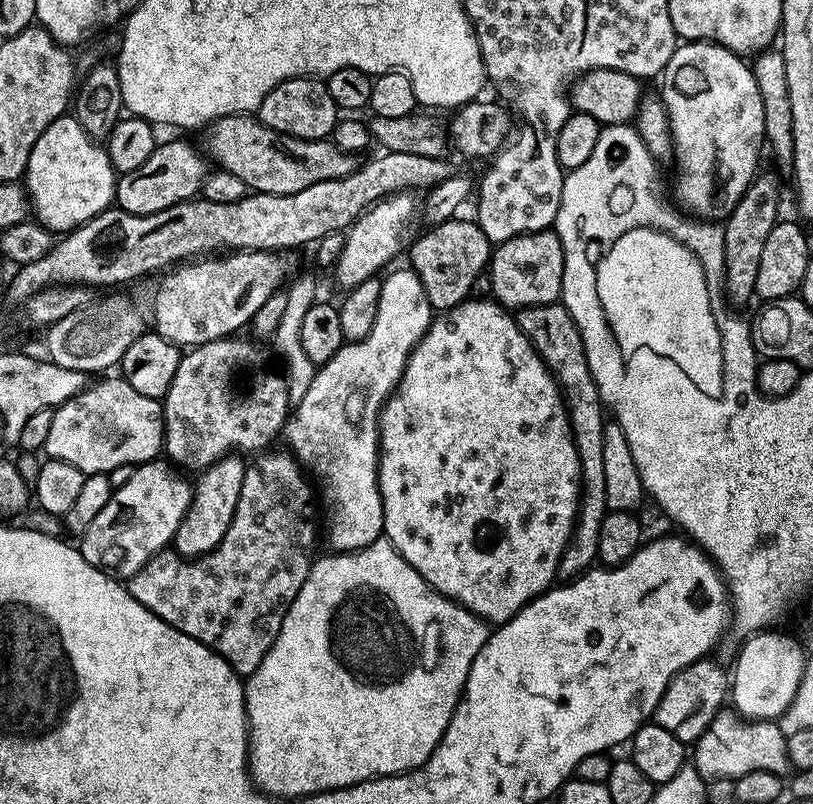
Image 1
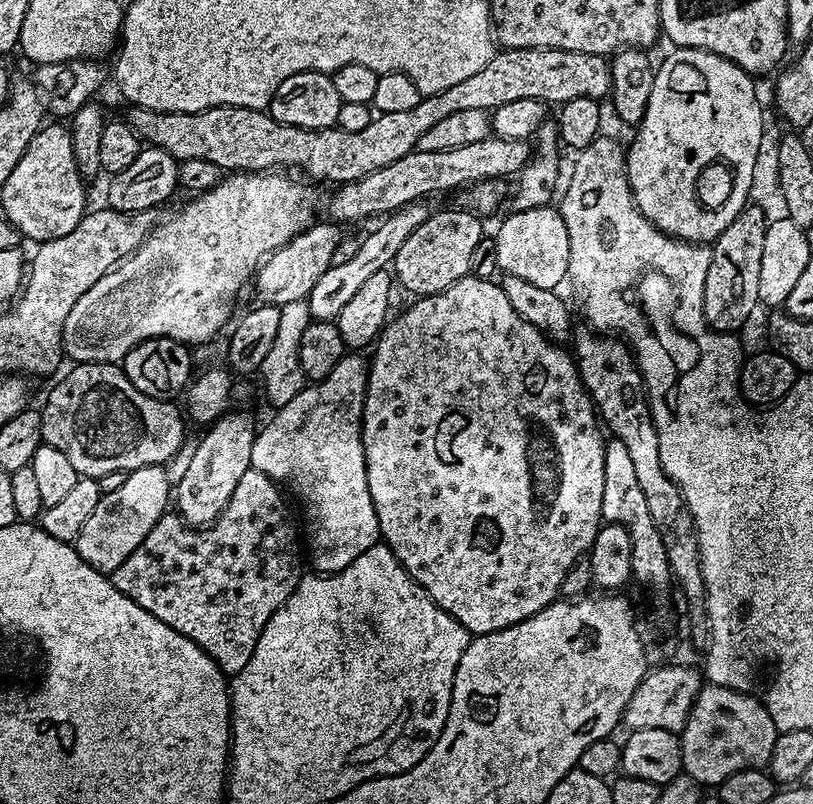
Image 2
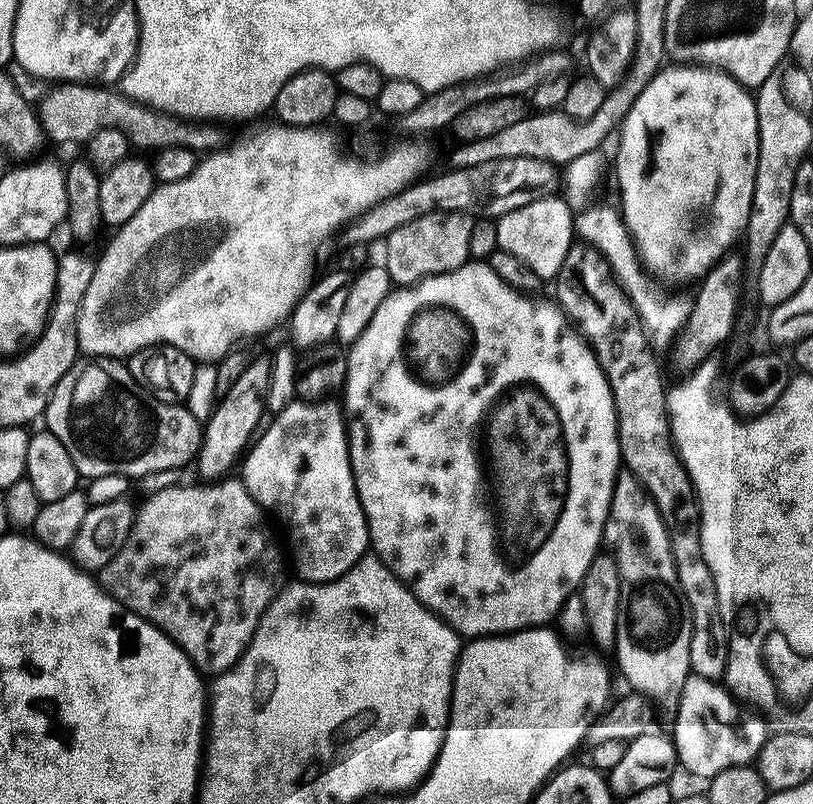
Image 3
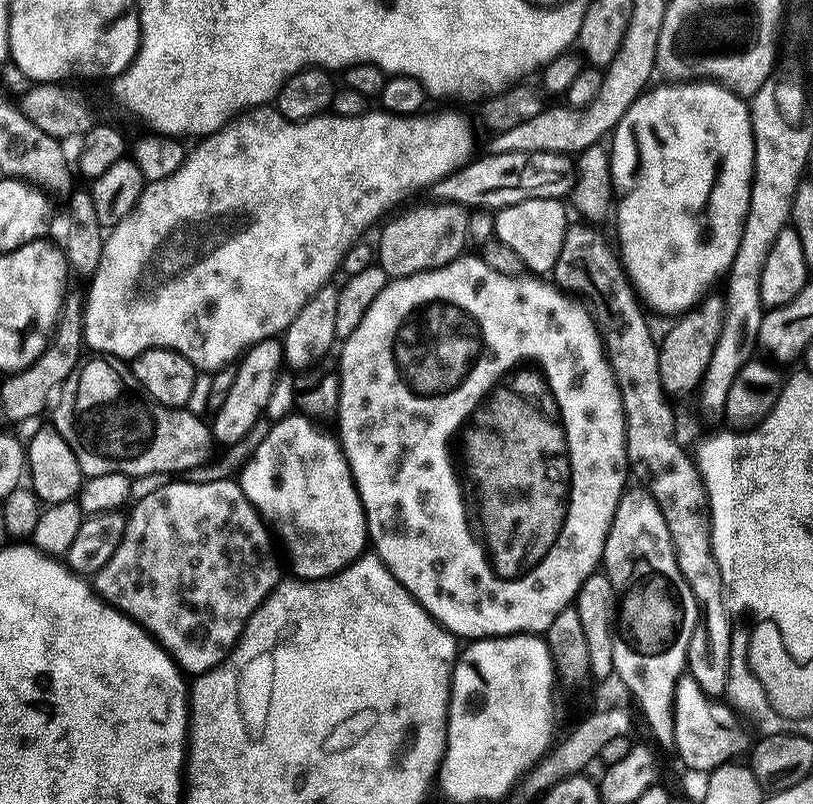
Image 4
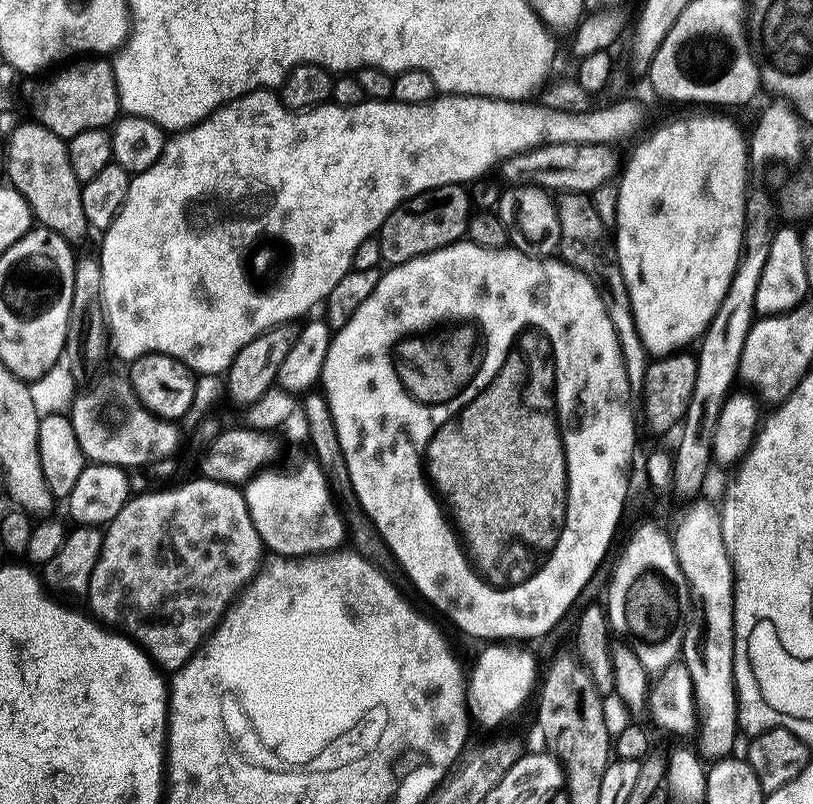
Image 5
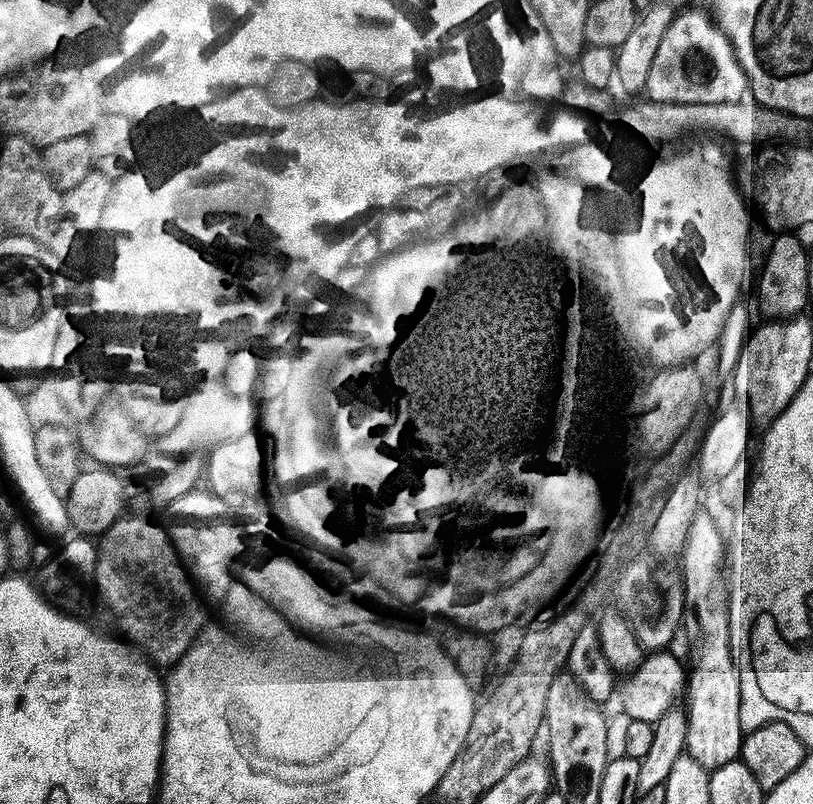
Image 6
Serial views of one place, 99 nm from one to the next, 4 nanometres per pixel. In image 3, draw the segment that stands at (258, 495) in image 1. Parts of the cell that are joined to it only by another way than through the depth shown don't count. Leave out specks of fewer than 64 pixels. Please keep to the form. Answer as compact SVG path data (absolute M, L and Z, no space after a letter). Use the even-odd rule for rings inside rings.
M226 478L221 482L204 486L208 488L158 489L144 505L139 505L136 519L133 521L132 533L128 536L128 541L122 546L120 553L98 572L98 580L104 591L115 598L121 608L136 616L141 616L144 620L150 621L155 628L166 633L204 674L225 672L240 661L240 656L252 641L252 635L262 614L270 607L272 599L276 597L282 584L280 581L280 544L276 541L271 526L268 525L267 518L269 519L269 517L266 515L265 509L261 508L259 502L248 492L248 487L244 485L243 479L232 479Z

